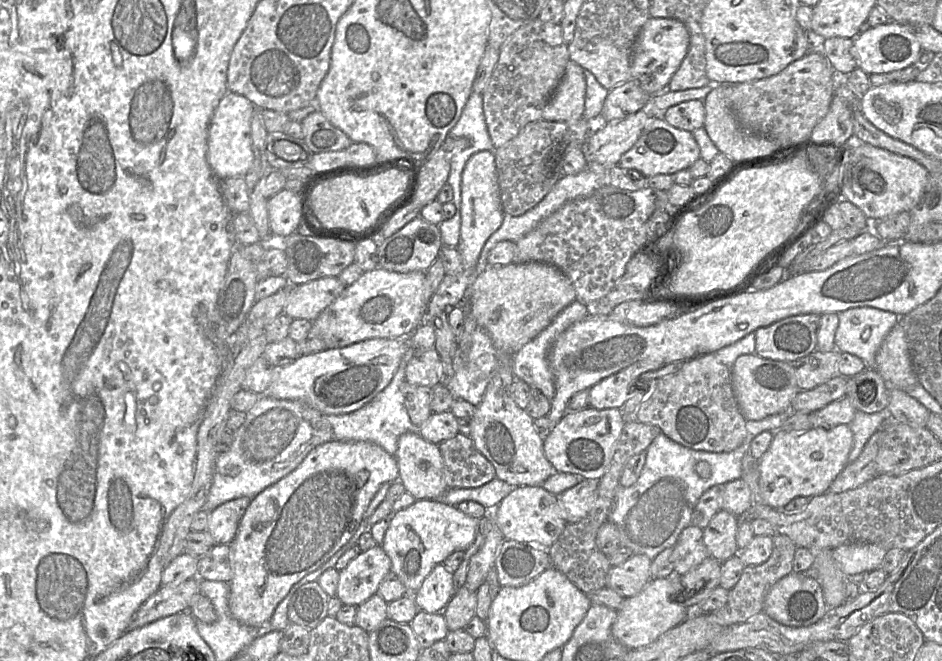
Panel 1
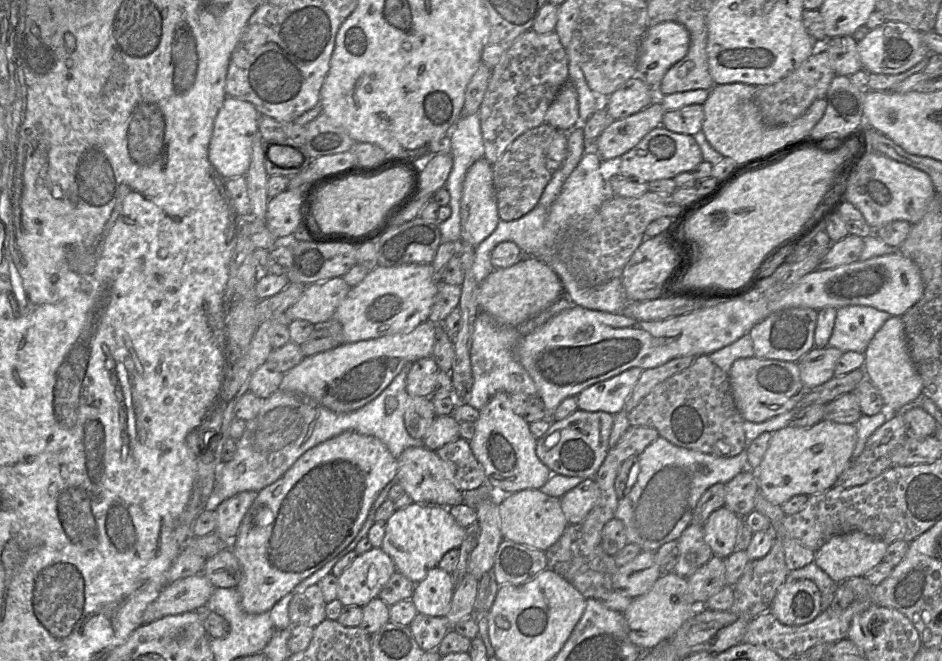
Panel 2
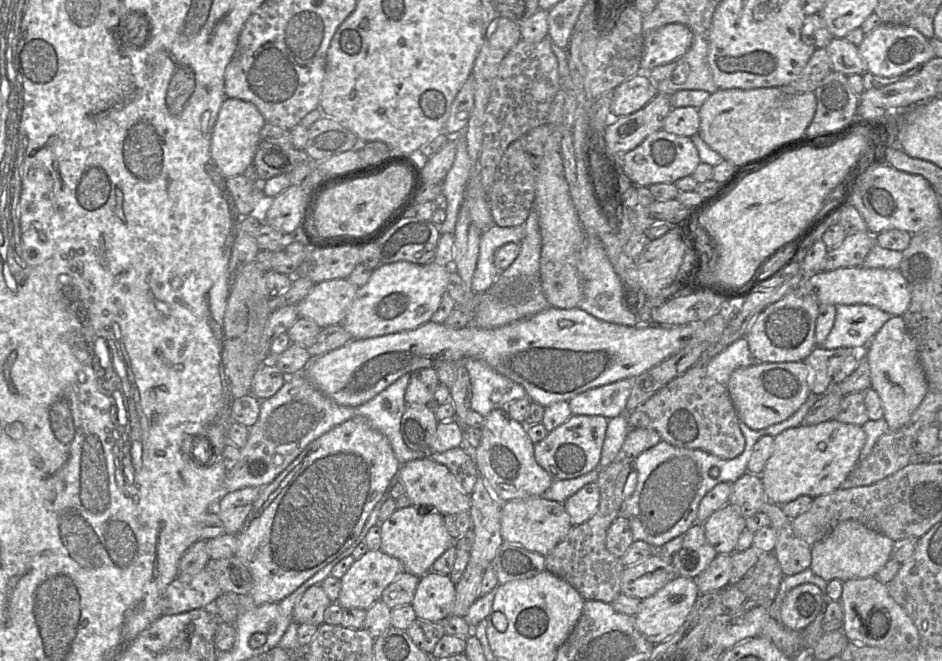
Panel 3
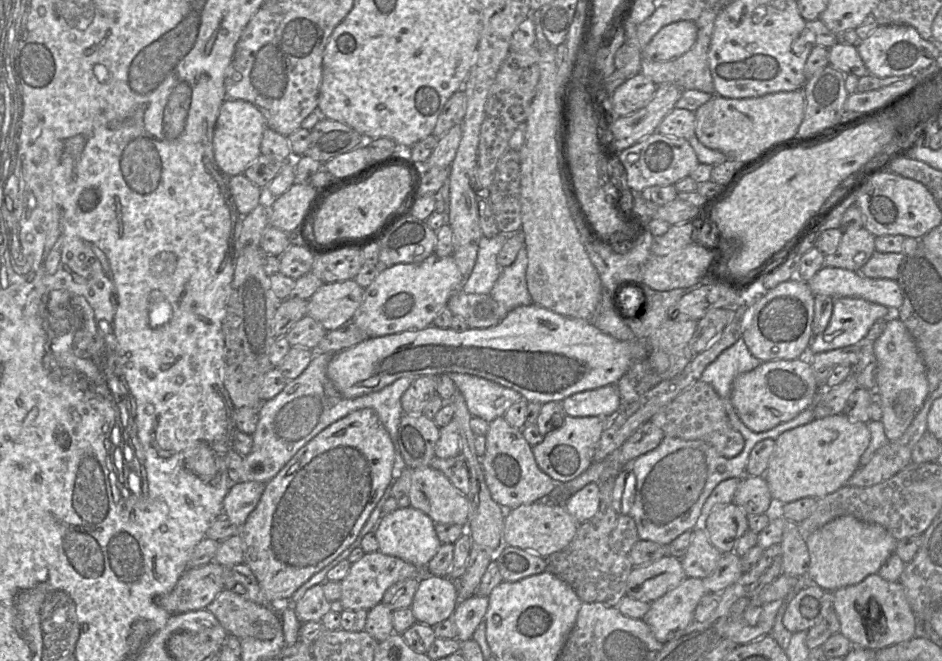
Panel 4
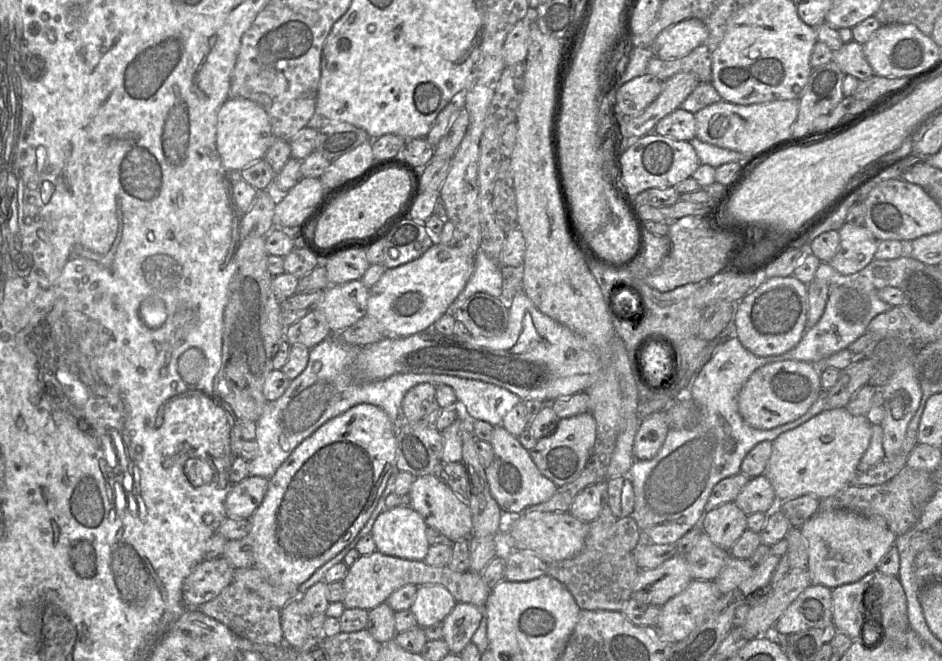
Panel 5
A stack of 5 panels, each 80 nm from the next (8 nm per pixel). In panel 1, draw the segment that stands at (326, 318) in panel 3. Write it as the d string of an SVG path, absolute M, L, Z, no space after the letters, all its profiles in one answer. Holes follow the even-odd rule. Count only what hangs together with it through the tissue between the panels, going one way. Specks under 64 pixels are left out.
M323 277L289 289L284 313L291 319L314 321L345 289L338 277Z

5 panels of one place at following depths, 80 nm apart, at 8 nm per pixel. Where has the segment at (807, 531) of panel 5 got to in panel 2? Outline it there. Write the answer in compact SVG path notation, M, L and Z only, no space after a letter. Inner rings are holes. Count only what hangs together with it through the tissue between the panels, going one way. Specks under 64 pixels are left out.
M859 531L833 536L815 551L814 563L836 583L864 577L879 565L888 545Z

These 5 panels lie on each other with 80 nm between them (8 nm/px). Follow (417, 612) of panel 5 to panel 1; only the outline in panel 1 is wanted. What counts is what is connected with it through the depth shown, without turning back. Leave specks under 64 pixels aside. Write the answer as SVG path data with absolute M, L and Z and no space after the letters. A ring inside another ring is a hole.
M441 563L424 579L413 599L419 610L437 613L444 610L453 595L453 573Z

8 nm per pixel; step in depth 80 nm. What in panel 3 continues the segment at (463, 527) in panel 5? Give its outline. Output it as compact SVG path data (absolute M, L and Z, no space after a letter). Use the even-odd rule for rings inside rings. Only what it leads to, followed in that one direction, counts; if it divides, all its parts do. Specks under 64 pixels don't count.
M429 455L401 465L397 480L404 485L412 506L426 506L443 516L470 511L470 494L462 490L446 466L433 461Z

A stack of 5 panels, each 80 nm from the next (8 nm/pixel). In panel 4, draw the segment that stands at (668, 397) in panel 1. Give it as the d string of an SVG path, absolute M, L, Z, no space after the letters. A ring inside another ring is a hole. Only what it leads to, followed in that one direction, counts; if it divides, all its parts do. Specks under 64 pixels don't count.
M697 380L669 404L662 407L650 421L658 426L666 437L683 440L703 440L712 445L720 455L726 458L733 458L738 455L744 447L742 435L729 423L725 411L725 402L711 385L701 380Z

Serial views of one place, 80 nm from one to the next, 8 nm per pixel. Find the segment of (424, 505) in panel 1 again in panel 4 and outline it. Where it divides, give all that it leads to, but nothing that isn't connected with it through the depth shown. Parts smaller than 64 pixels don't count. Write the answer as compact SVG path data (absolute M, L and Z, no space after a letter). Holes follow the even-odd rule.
M412 507L398 508L382 516L375 527L375 534L379 544L378 551L400 558L422 569L427 567L442 545L435 532L433 520L422 511Z

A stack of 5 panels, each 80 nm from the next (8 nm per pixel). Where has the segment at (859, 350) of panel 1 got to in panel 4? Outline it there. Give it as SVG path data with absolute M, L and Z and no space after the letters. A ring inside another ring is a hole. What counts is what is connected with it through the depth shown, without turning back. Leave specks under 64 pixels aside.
M838 298L826 329L816 335L807 355L827 352L857 344L879 319L889 319L894 311L862 298Z

